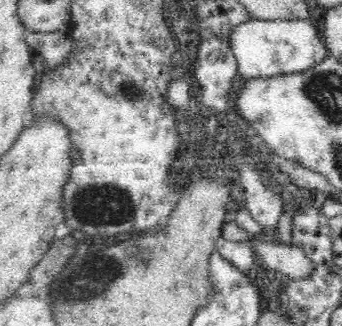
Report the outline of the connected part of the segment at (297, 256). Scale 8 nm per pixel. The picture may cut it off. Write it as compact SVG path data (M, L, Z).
M255 240L253 249L258 264L265 270L286 274L291 280L307 280L315 274L315 261L299 246Z

